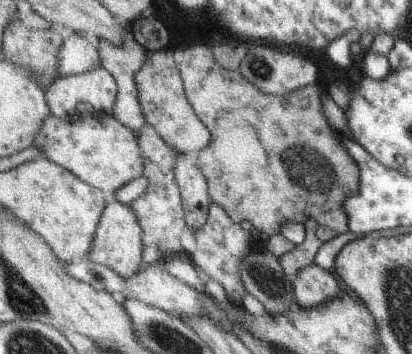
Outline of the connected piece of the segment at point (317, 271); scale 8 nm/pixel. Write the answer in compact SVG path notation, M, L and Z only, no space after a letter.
M315 263L300 269L294 281L297 305L302 309L328 303L330 299L342 295L342 289L334 277Z

